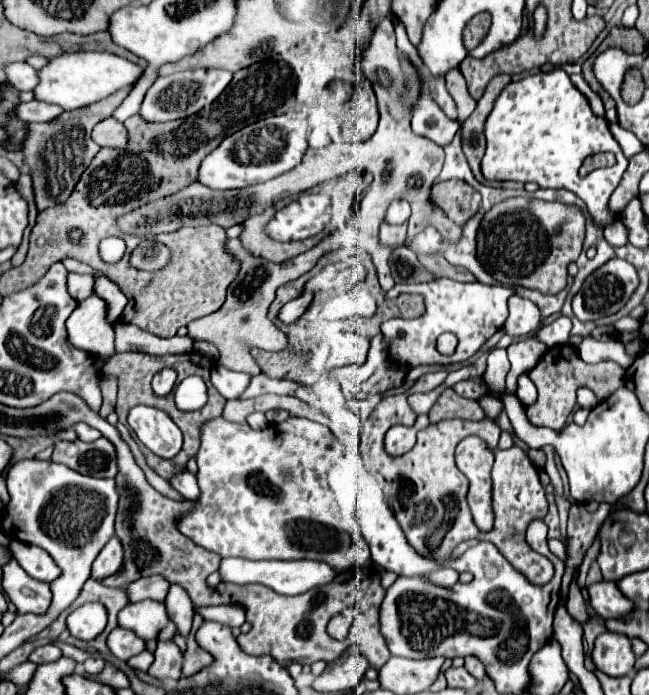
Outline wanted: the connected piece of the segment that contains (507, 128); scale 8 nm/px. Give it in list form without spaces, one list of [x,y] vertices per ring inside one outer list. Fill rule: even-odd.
[[[561,67],[509,83],[495,99],[493,111],[485,119],[483,133],[487,137],[487,151],[481,161],[485,179],[569,189],[585,201],[595,221],[607,225],[615,221],[613,213],[607,209],[607,201],[627,169],[627,157],[611,135],[607,119],[593,113],[585,95],[575,89],[569,75]],[[601,151],[611,151],[617,157],[617,163],[613,167],[595,169],[587,177],[579,177],[577,171],[583,159]]]

